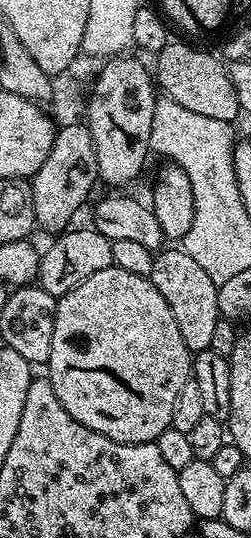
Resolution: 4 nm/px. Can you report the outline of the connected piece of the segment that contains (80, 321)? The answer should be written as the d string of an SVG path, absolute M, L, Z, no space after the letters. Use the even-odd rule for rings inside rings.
M115 265L105 268L105 272L97 272L89 276L85 284L77 284L73 292L69 292L64 298L55 303L55 319L53 320L53 352L45 364L49 371L49 377L53 384L53 392L57 392L57 400L65 404L65 412L73 416L85 428L93 428L93 432L101 432L101 436L109 436L114 442L154 442L161 436L161 432L171 429L173 420L173 404L177 404L177 395L193 374L193 352L181 340L181 331L177 329L177 320L173 320L173 312L169 312L169 304L165 304L161 292L151 282L150 278L133 276L133 272L125 272L125 268L117 268Z

